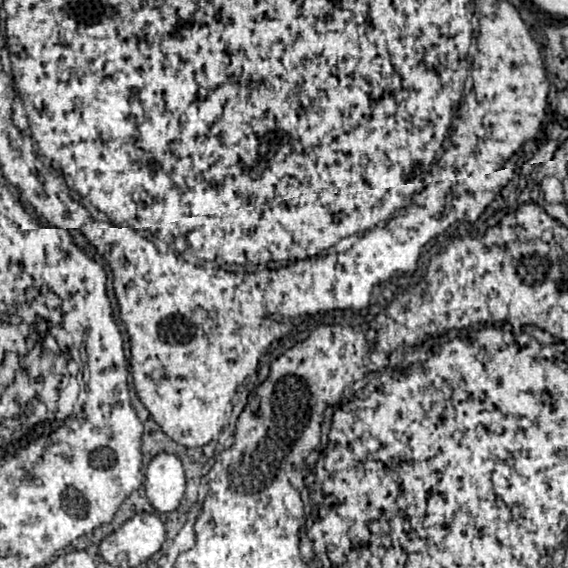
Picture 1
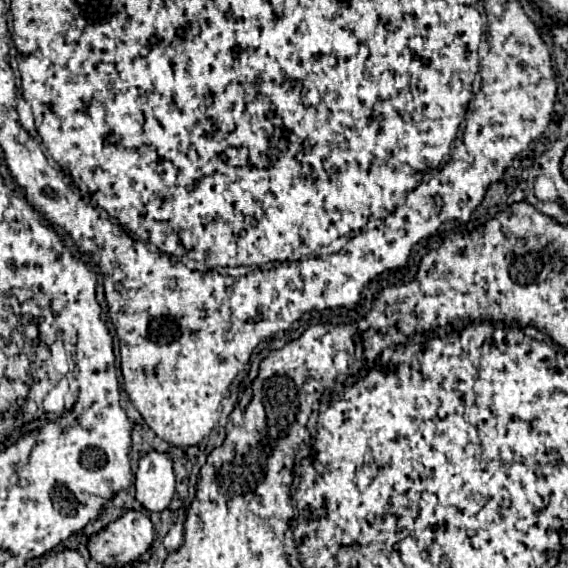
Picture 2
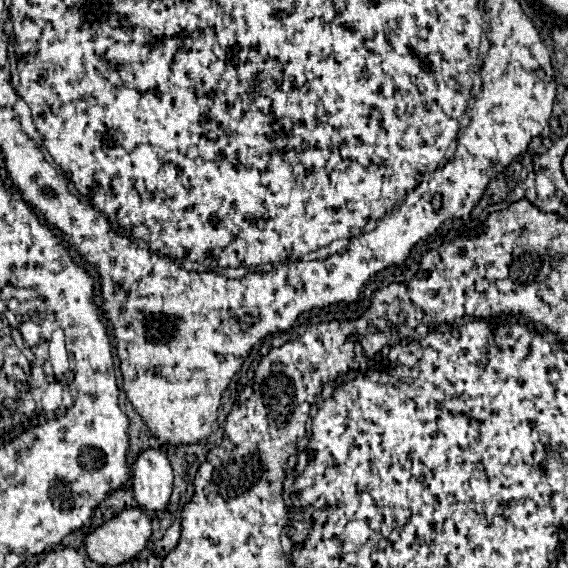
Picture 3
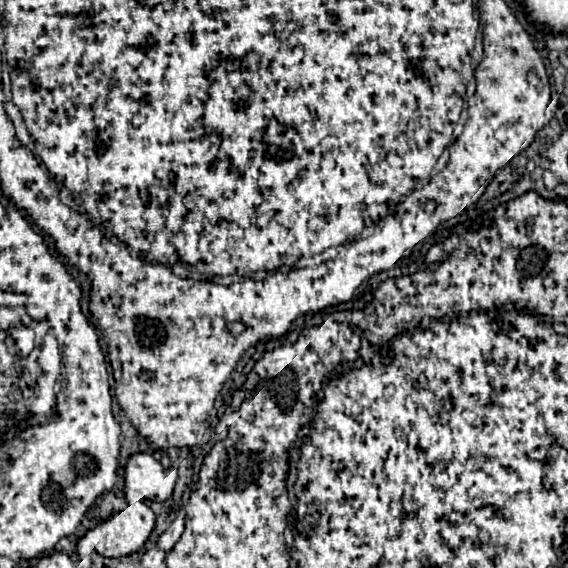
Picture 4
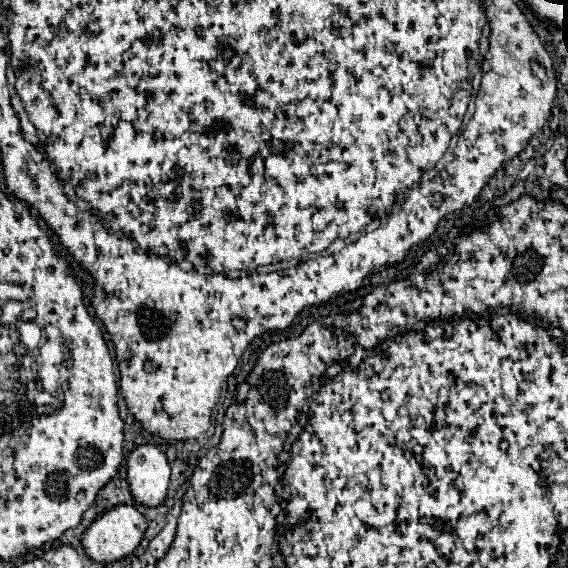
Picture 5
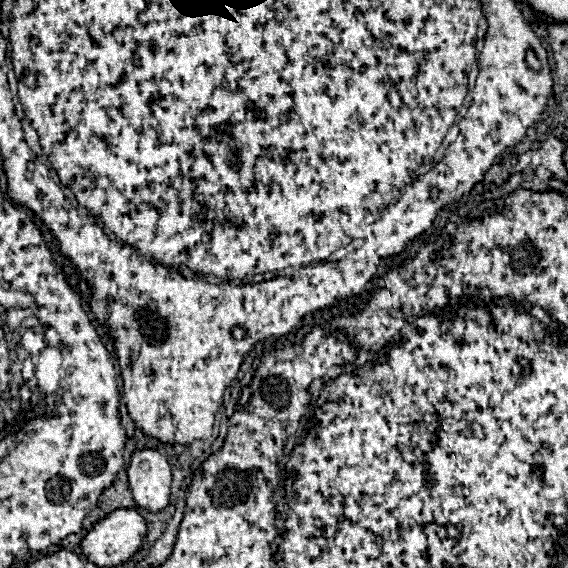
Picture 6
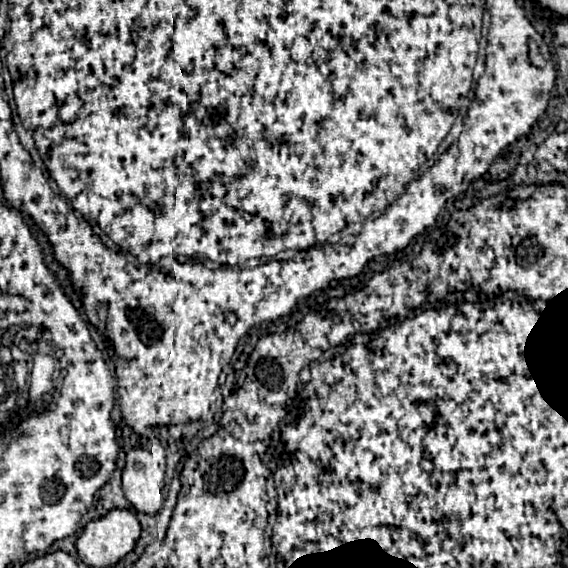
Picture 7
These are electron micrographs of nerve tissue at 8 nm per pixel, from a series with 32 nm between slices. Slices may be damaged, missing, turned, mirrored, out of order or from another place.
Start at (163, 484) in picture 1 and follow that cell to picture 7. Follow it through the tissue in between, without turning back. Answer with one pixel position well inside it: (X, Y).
(143, 475)

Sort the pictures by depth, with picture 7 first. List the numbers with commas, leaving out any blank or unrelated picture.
7, 6, 5, 4, 3, 2, 1

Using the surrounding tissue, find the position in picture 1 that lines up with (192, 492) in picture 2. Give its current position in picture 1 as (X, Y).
(201, 491)

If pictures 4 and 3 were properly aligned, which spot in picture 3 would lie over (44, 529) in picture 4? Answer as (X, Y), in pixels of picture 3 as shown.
(50, 523)

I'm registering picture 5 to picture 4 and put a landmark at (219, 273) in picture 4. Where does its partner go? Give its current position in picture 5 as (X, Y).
(225, 267)

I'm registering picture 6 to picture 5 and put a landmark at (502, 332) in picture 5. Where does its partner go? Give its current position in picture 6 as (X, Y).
(498, 326)

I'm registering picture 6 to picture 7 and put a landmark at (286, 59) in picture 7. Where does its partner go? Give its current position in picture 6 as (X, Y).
(282, 62)

